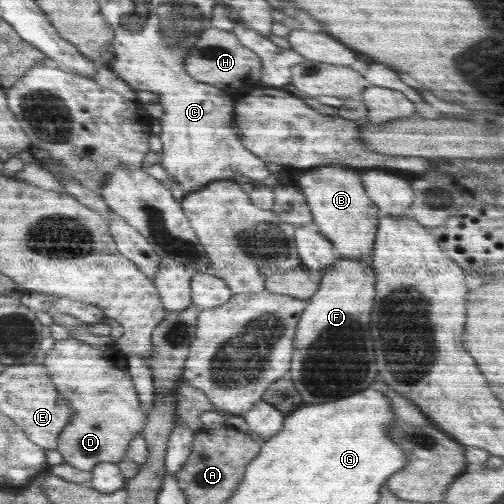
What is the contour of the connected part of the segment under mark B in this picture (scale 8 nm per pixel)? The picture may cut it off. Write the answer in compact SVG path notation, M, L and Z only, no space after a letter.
M320 165L308 169L298 180L298 186L308 198L312 212L312 222L318 226L320 234L334 244L340 258L367 262L372 254L374 236L381 212L366 196L360 180L362 174L346 170L346 166Z

